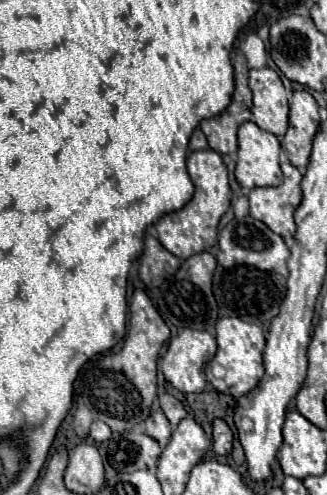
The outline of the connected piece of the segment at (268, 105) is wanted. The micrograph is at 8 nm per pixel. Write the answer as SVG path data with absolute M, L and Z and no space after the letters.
M271 67L251 69L249 87L253 91L253 121L261 129L283 137L289 127L289 101L277 71Z

